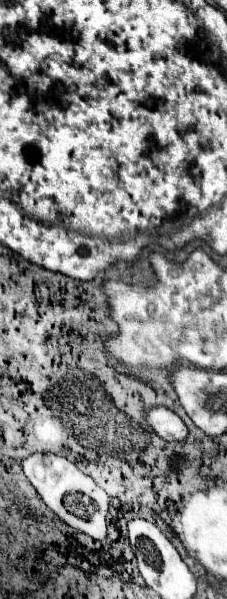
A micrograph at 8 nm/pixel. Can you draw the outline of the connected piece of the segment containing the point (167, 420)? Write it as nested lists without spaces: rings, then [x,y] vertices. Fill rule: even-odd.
[[[163,405],[149,407],[145,411],[145,419],[147,419],[149,429],[165,441],[181,441],[189,433],[187,425],[181,421],[181,417]]]

